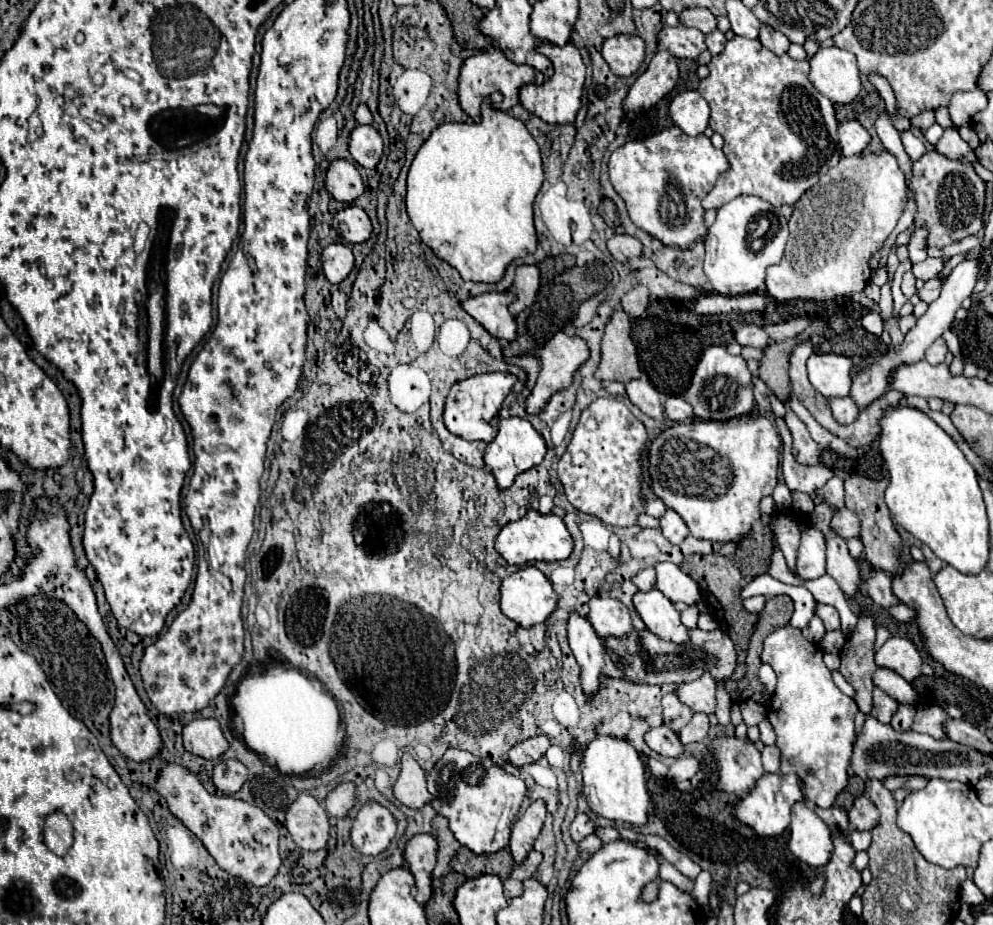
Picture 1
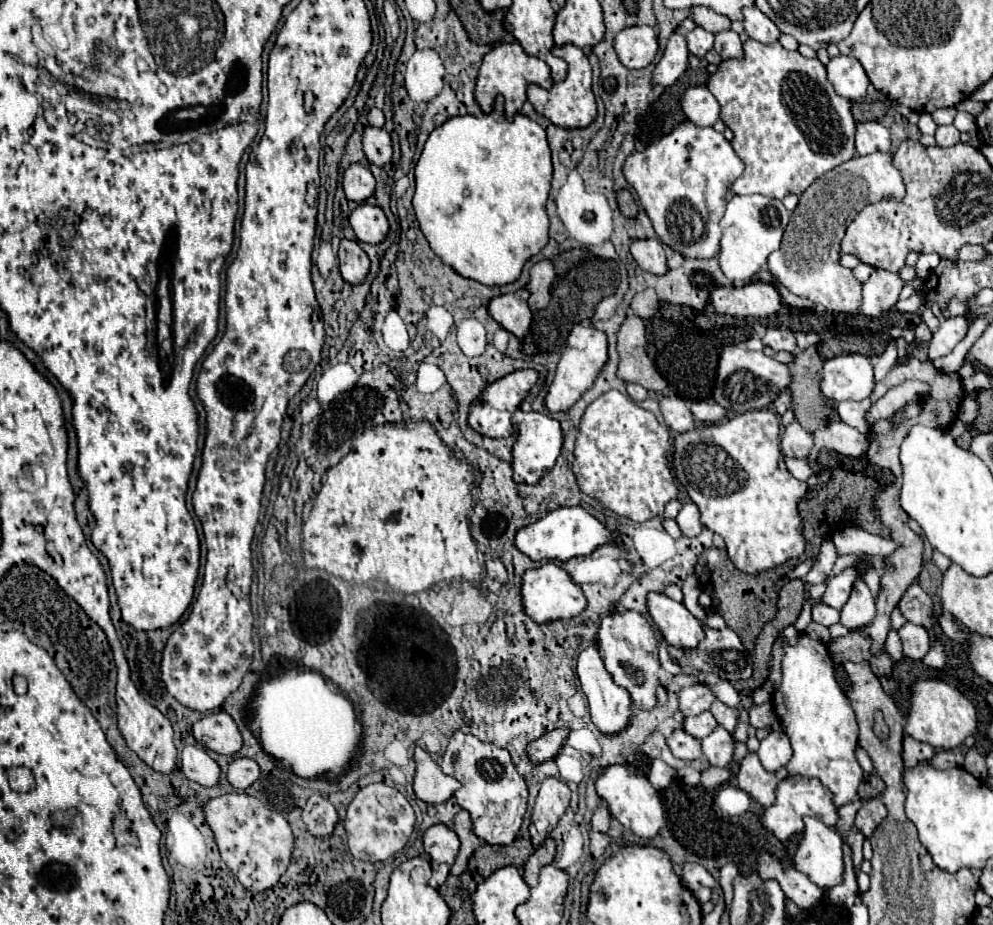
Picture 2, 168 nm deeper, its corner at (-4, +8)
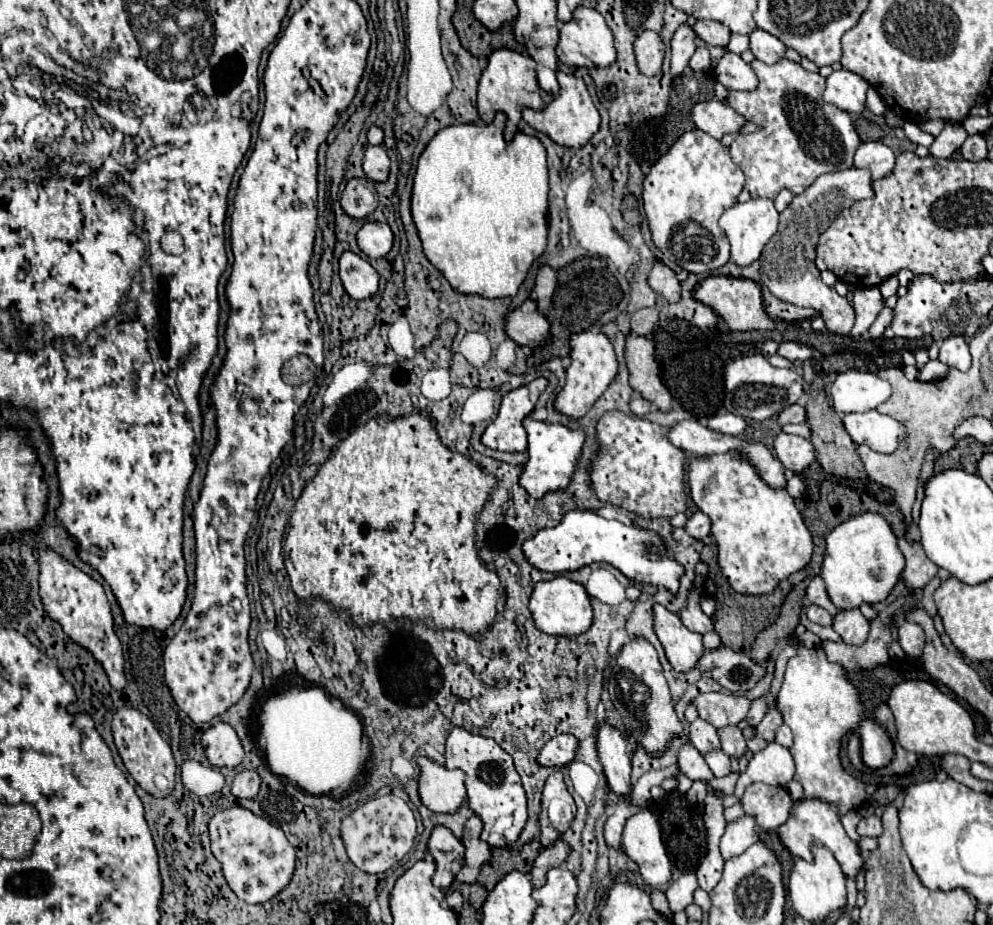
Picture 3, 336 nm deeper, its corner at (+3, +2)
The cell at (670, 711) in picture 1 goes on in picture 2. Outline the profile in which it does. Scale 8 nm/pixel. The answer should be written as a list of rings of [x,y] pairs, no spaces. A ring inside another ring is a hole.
[[[693,685],[693,687],[681,689],[677,693],[677,699],[679,699],[679,711],[683,715],[699,715],[709,709],[715,695],[705,685]]]

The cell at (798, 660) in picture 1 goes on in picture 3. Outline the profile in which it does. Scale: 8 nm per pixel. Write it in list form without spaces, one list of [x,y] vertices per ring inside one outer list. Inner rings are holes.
[[[802,645],[798,655],[794,655],[786,665],[784,683],[778,695],[778,709],[784,715],[784,723],[794,733],[794,745],[790,749],[796,763],[794,779],[802,783],[806,797],[836,805],[840,815],[862,807],[868,799],[866,785],[844,771],[840,763],[842,739],[848,733],[856,733],[862,743],[863,762],[873,769],[888,765],[894,757],[894,749],[886,729],[872,717],[866,717],[860,691],[846,679],[842,665],[828,661],[822,647]]]

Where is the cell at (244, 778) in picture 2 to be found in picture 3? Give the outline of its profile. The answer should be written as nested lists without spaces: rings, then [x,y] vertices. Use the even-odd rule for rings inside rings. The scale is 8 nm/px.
[[[242,771],[234,777],[234,785],[232,785],[232,793],[238,799],[246,799],[246,797],[256,797],[260,791],[260,777],[256,771]]]

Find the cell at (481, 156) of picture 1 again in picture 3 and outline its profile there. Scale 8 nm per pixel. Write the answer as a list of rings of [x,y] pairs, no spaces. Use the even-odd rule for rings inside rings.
[[[498,113],[496,119],[490,125],[454,125],[438,131],[438,135],[426,145],[424,153],[418,159],[418,169],[414,177],[414,189],[412,189],[412,217],[418,227],[418,235],[424,245],[424,255],[428,261],[444,275],[444,279],[452,285],[454,291],[458,293],[468,293],[468,295],[480,295],[486,299],[496,299],[496,297],[514,297],[518,293],[518,287],[526,279],[526,273],[530,265],[544,253],[546,249],[546,235],[548,235],[548,169],[546,169],[546,149],[542,143],[524,133],[516,133],[512,143],[506,143],[502,137],[502,119],[504,115]]]

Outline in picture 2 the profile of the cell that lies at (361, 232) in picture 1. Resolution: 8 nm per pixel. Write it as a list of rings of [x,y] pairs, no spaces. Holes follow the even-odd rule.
[[[361,203],[351,211],[349,223],[357,239],[363,243],[381,243],[389,231],[385,213],[379,207],[367,203]]]

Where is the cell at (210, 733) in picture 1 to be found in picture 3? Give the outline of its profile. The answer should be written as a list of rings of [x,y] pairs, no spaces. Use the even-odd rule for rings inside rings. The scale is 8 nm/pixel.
[[[216,723],[204,731],[202,747],[214,767],[236,767],[244,757],[242,743],[228,723]]]

